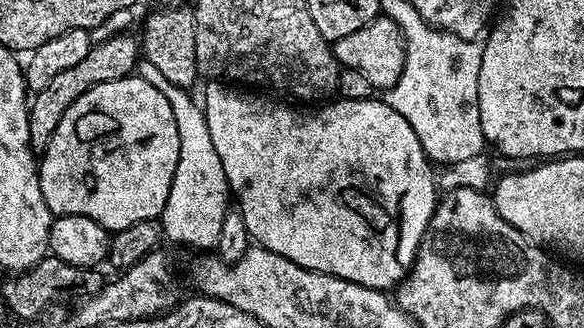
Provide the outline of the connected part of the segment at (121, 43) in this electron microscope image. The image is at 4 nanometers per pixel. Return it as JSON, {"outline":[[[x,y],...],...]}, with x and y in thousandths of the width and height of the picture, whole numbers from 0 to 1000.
{"outline":[[[192,110],[187,122],[159,131],[154,165],[140,177],[127,201],[106,213],[106,226],[79,259],[79,274],[60,284],[53,296],[48,323],[48,393],[51,396],[51,433],[58,457],[74,457],[86,445],[86,421],[92,421],[92,396],[99,396],[99,372],[106,372],[106,348],[123,320],[147,274],[159,268],[168,250],[195,250],[195,238],[228,229],[240,177],[240,134],[226,110]]]}

